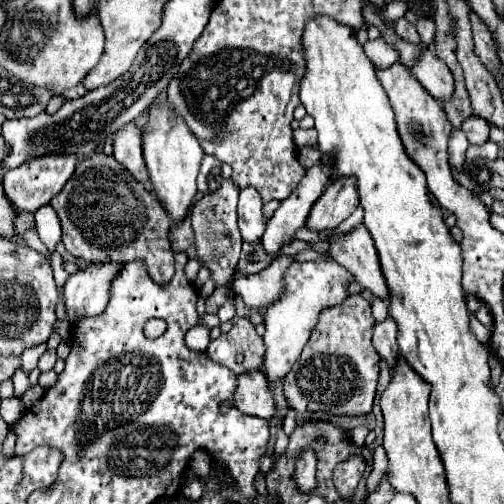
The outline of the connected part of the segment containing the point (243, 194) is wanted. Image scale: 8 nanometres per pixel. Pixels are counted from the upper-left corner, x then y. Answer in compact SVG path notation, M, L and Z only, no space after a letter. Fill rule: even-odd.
M243 188L239 192L239 230L245 242L255 242L265 232L265 218L261 214L263 200L255 188Z

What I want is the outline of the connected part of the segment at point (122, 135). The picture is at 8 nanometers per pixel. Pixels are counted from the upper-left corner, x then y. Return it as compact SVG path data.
M135 122L125 124L119 132L113 134L113 150L115 160L123 164L139 182L145 184L149 192L154 190L150 177L147 176L143 150L141 150L141 132L135 126Z

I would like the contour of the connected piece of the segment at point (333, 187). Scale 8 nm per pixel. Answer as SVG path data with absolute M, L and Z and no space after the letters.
M337 176L337 180L331 182L325 188L323 196L315 202L305 226L311 232L331 230L339 226L357 206L359 206L359 192L355 188L355 178Z

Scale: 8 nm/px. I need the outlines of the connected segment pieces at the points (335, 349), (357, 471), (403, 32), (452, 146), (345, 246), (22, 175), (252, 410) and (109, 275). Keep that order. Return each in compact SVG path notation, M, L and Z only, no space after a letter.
M349 296L347 302L339 306L325 308L321 312L321 320L317 328L313 330L305 350L301 352L299 360L293 364L291 372L283 380L283 396L297 414L307 412L327 412L335 416L361 416L371 412L373 398L375 398L375 386L379 378L379 354L373 348L371 332L375 326L375 318L371 314L371 306L363 296Z
M351 456L349 460L341 462L333 470L333 482L341 496L353 496L361 476L365 472L365 462L361 456Z
M399 18L399 24L395 24L395 32L399 32L401 40L407 40L407 38L419 38L415 26L409 24L405 18Z
M451 130L451 136L449 136L449 160L451 160L453 166L461 166L461 162L465 160L467 148L469 148L469 142L463 136L463 130Z
M363 224L347 234L341 234L337 240L329 240L329 256L353 272L355 280L371 290L377 298L389 300L389 290L383 280L375 244Z
M39 156L37 160L25 160L19 168L7 170L3 174L3 192L15 208L15 212L35 212L37 208L51 202L53 196L61 192L65 182L75 170L77 156Z
M261 370L239 376L233 406L247 416L271 420L275 416L275 400L269 382Z
M87 264L65 282L67 320L73 324L85 316L99 316L107 308L111 280L123 270L123 264Z

